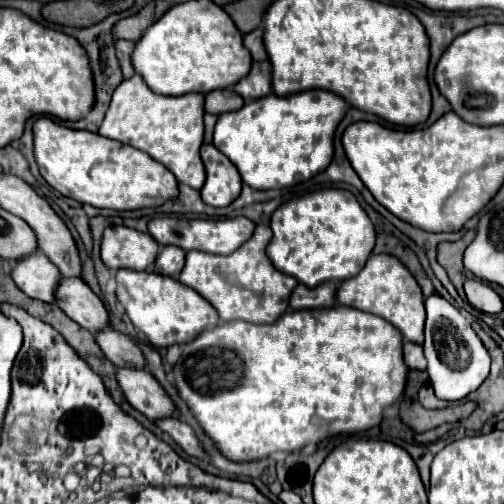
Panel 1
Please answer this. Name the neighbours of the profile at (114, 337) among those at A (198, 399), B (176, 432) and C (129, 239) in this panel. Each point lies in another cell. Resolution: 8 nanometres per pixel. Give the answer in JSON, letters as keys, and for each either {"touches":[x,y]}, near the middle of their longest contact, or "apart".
{"A":"apart","B":"apart","C":"apart"}

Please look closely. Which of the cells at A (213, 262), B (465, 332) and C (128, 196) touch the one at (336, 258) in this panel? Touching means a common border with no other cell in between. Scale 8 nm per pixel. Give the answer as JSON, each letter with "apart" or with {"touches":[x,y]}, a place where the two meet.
{"A":{"touches":[271,260]},"B":"apart","C":"apart"}

